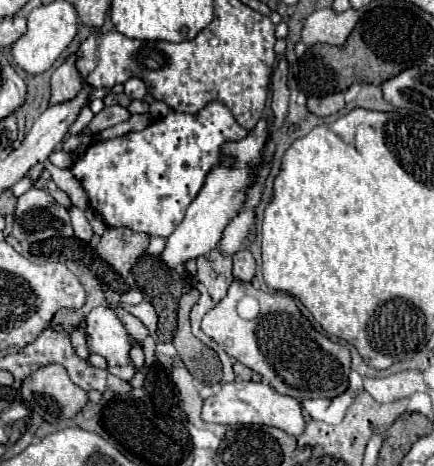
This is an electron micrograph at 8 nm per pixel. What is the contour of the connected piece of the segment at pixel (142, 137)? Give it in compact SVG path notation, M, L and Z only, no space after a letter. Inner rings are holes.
M214 101L206 105L206 109L198 111L196 115L186 115L186 113L176 113L170 111L168 117L150 123L142 131L128 133L124 137L108 139L94 143L88 147L88 151L72 165L74 177L82 183L90 197L90 207L96 209L108 227L130 227L140 233L148 235L162 235L168 237L176 225L184 219L186 207L192 203L192 199L198 195L198 191L204 185L206 173L218 163L218 149L226 141L238 141L246 137L246 129L242 129L230 109L226 105Z

